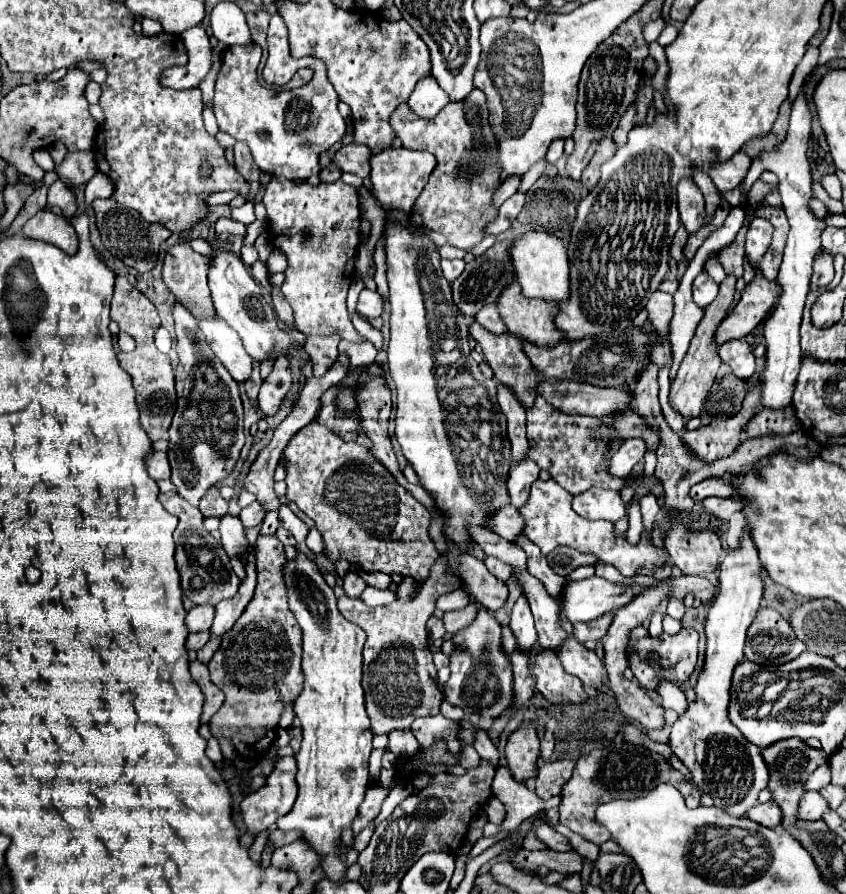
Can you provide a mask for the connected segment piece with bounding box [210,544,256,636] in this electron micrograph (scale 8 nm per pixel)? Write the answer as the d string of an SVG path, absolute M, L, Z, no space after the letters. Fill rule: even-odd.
M254 544L254 550L248 554L248 562L246 562L246 574L248 576L240 584L240 590L236 592L234 598L228 598L216 606L214 624L210 628L212 636L226 634L234 626L234 622L240 618L240 614L246 610L248 602L252 600L252 594L256 588L256 560L254 560L254 556L256 556L256 544Z

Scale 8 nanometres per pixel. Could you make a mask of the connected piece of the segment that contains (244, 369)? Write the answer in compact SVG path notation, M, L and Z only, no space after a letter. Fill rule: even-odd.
M218 316L210 320L200 320L200 330L206 334L208 346L216 354L216 358L224 364L224 368L230 372L230 376L238 382L244 384L250 380L252 374L252 358L248 358L248 352L244 350L240 336Z

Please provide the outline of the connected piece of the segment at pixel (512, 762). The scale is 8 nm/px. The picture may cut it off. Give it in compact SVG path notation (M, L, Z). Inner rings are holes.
M524 724L508 738L506 744L506 760L508 770L512 772L514 780L520 784L528 784L536 778L538 770L538 756L540 756L540 740L534 728L526 728Z

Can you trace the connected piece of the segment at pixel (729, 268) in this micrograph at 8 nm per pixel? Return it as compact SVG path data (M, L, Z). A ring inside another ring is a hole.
M746 228L738 232L736 244L732 244L730 248L722 248L722 252L718 254L718 260L724 266L726 274L734 274L737 279L744 274L744 236L746 236Z

